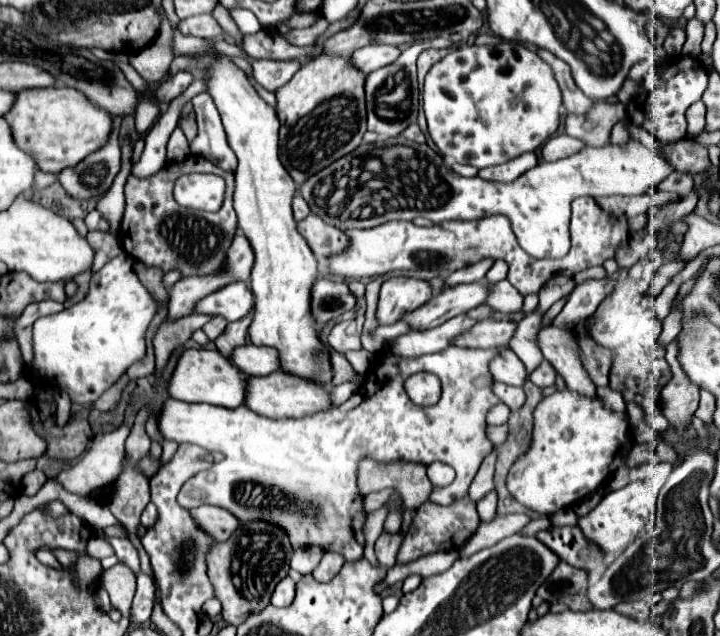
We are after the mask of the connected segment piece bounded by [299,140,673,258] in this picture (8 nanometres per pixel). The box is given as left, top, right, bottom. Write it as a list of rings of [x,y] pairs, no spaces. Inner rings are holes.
[[[399,140],[363,144],[349,156],[337,160],[337,164],[331,164],[329,168],[317,172],[317,176],[311,176],[303,186],[299,186],[299,192],[311,206],[313,214],[321,216],[325,222],[341,230],[375,228],[389,220],[413,220],[417,216],[425,216],[437,224],[443,220],[477,220],[493,214],[505,214],[511,218],[513,232],[525,252],[535,258],[561,258],[565,256],[565,252],[569,252],[569,204],[573,198],[649,194],[653,186],[661,184],[673,172],[673,166],[667,160],[661,160],[659,154],[647,150],[635,140],[629,140],[629,144],[625,146],[583,148],[581,152],[563,160],[539,162],[533,170],[519,176],[513,184],[497,184],[481,180],[479,176],[463,178],[455,174],[445,164],[445,160],[427,144],[413,142],[411,146],[415,156],[411,160],[403,160],[399,156]],[[345,176],[349,176],[349,188],[369,186],[373,192],[387,188],[393,194],[393,202],[397,200],[399,206],[393,210],[385,210],[383,214],[373,214],[369,218],[351,218],[349,214],[345,214],[347,198],[343,196],[339,202],[335,202],[333,198]]]

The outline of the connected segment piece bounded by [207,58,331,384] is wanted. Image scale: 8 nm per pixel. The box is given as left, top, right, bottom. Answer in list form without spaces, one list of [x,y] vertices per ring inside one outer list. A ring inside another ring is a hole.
[[[215,58],[207,86],[221,114],[227,142],[239,160],[233,206],[239,228],[245,232],[255,252],[251,286],[257,308],[249,326],[249,338],[257,346],[277,348],[285,372],[329,384],[329,352],[317,336],[313,318],[309,318],[309,286],[317,278],[317,260],[299,234],[293,218],[291,202],[295,196],[295,182],[279,162],[279,118],[257,94],[243,70],[225,58]]]

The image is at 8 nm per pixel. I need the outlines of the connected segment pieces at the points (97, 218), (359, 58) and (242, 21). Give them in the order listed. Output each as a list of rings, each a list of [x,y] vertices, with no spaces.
[[[93,210],[85,216],[85,224],[89,230],[101,230],[101,232],[109,232],[109,222],[101,216],[101,212]]]
[[[373,44],[373,46],[365,46],[365,48],[359,48],[357,52],[353,52],[351,60],[365,74],[371,74],[373,70],[383,68],[383,66],[395,62],[399,58],[399,54],[401,54],[401,50],[397,46],[391,46],[391,44]]]
[[[237,8],[237,10],[231,10],[231,16],[233,16],[235,24],[239,26],[239,30],[243,34],[255,34],[255,32],[261,30],[261,24],[259,24],[257,16],[253,12],[249,12],[249,10]]]

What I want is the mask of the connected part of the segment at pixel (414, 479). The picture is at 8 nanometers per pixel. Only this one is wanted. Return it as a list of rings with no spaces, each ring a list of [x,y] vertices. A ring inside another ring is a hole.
[[[367,460],[361,466],[361,492],[377,492],[393,488],[403,496],[406,509],[415,511],[431,490],[431,482],[425,474],[425,466],[419,464],[373,464]]]

